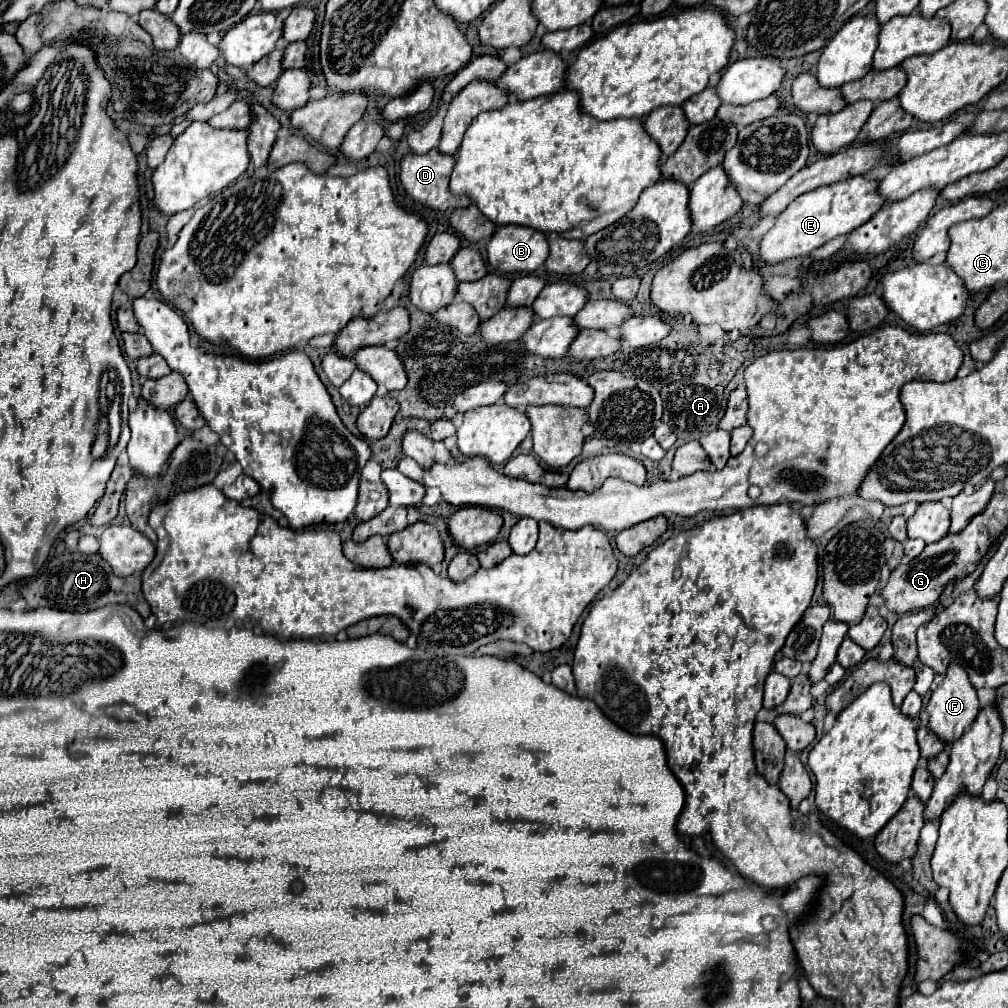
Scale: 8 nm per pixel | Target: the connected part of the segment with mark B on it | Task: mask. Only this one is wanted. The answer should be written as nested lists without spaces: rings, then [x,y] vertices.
[[[521,225],[497,227],[487,245],[487,263],[495,273],[535,273],[547,259],[547,237]]]

